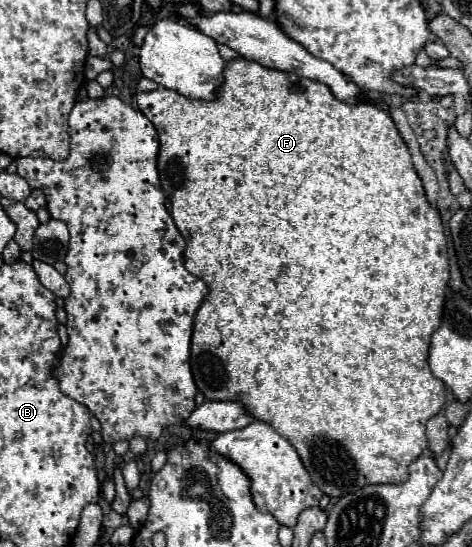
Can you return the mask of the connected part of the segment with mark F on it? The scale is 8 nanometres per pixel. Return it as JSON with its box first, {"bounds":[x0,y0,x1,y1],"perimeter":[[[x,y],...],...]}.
{"bounds":[133,59,449,497],"perimeter":[[[247,59],[227,63],[225,83],[217,89],[213,101],[189,99],[177,91],[159,87],[135,95],[133,107],[139,109],[159,133],[161,149],[157,169],[161,189],[171,203],[169,213],[187,241],[185,267],[209,287],[195,315],[191,339],[191,373],[197,389],[209,401],[237,401],[255,419],[269,423],[297,449],[311,481],[329,497],[343,497],[373,483],[407,481],[409,463],[427,449],[425,423],[437,415],[445,403],[445,383],[433,377],[427,365],[427,353],[431,333],[441,325],[449,263],[439,211],[427,203],[423,183],[391,115],[371,101],[343,103],[335,99],[323,83],[297,77],[295,73],[267,69]]]}

